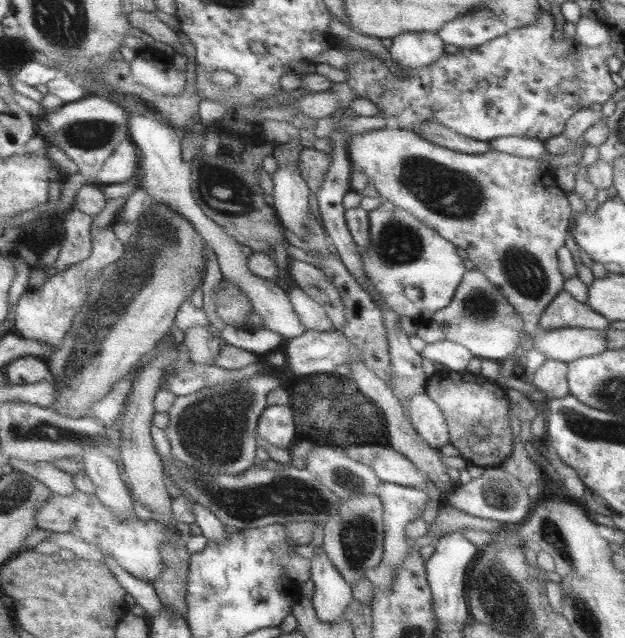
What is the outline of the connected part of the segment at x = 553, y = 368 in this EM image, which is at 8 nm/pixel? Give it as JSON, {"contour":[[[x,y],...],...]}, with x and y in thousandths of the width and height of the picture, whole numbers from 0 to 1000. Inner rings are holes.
{"contour":[[[874,563],[854,583],[851,603],[874,618],[874,624],[901,624],[910,618],[906,586],[906,569],[890,563]]]}

